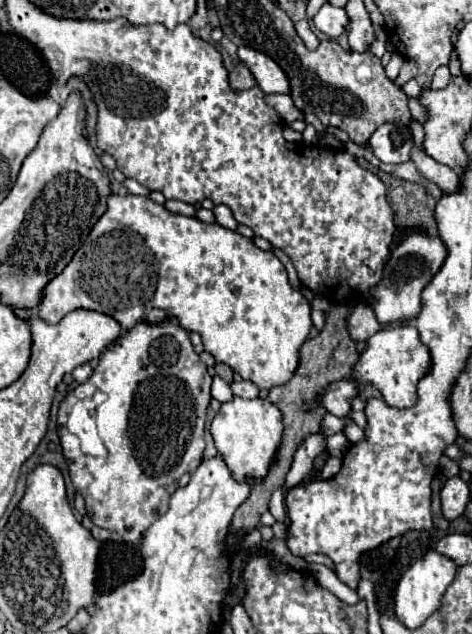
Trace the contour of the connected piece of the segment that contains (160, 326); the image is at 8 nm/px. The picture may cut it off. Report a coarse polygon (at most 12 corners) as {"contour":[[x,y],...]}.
{"contour":[[138,321],[58,409],[94,525],[136,543],[202,461],[208,367]]}

